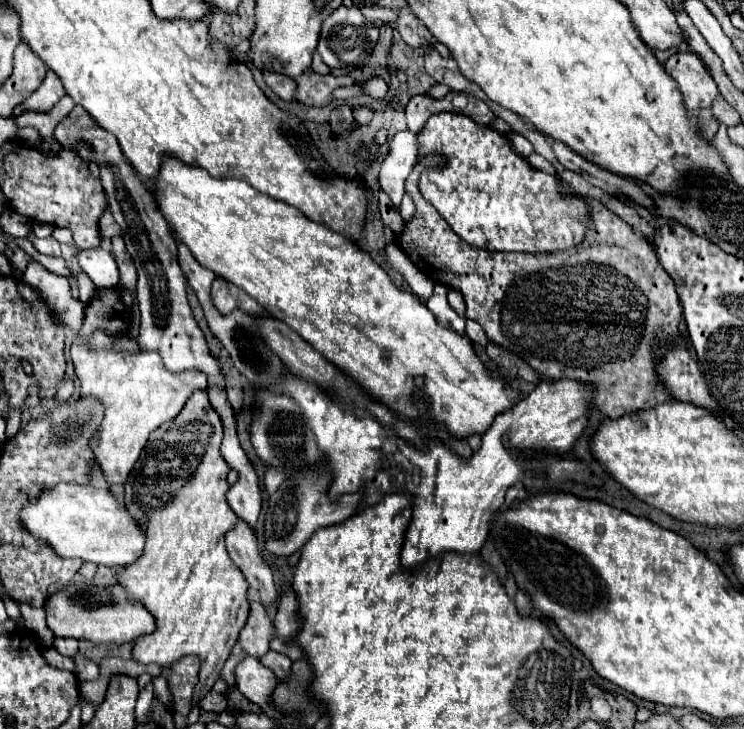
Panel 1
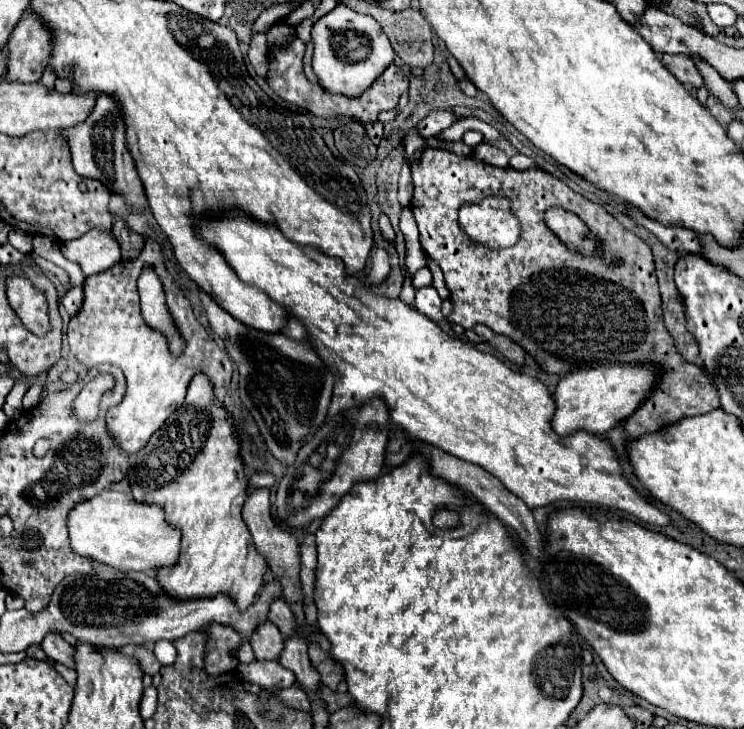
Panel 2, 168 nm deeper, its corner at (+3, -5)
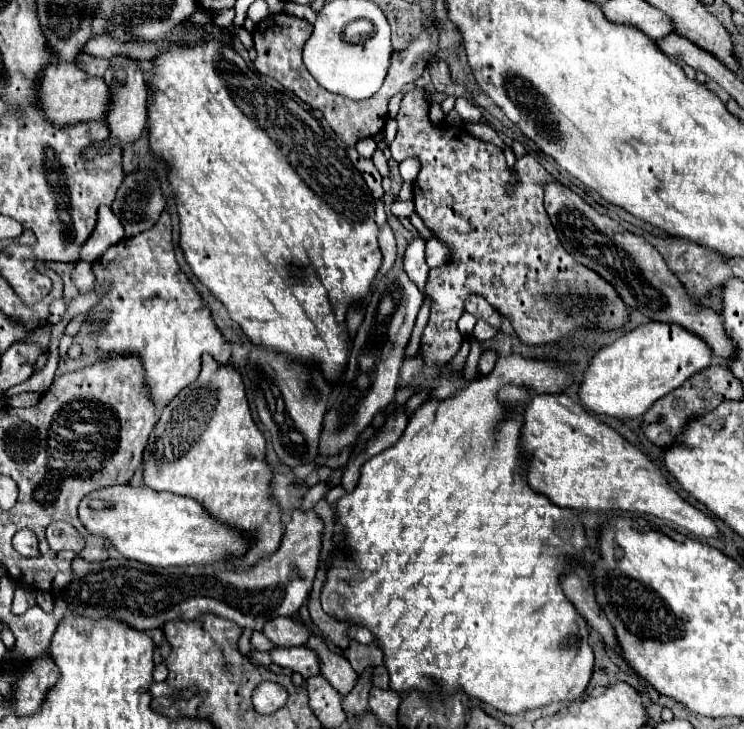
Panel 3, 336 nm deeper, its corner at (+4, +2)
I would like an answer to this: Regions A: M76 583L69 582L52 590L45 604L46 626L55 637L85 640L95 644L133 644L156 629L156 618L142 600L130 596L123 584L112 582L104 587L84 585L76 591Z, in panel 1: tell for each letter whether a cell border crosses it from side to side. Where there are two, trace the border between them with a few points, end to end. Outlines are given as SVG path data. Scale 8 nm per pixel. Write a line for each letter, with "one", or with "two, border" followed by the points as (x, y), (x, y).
A: one

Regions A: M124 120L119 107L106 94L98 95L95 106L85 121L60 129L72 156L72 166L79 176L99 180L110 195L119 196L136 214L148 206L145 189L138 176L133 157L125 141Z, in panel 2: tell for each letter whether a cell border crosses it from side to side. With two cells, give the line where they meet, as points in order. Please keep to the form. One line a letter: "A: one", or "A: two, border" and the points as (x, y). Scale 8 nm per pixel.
A: one

